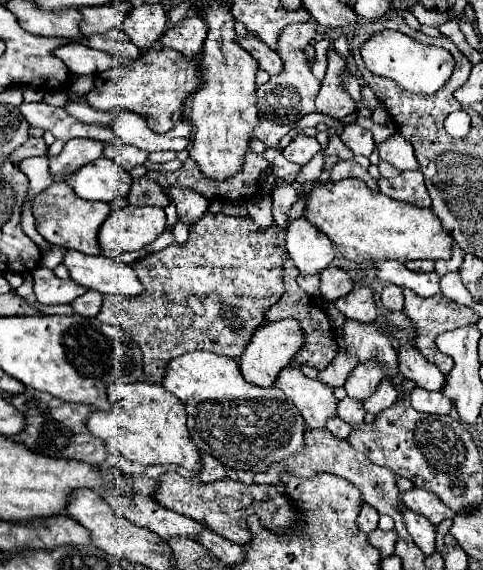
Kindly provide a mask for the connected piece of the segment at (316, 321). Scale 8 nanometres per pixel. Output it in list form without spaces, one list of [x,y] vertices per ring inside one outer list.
[[[289,260],[289,266],[285,268],[285,274],[283,274],[283,280],[285,280],[285,294],[281,298],[281,302],[277,306],[273,306],[267,314],[267,320],[281,320],[281,318],[297,318],[303,332],[305,332],[305,346],[303,350],[297,354],[297,362],[303,364],[303,366],[311,366],[315,370],[323,370],[331,364],[331,360],[335,358],[337,354],[337,344],[335,344],[335,338],[333,338],[333,330],[331,330],[331,322],[327,318],[327,314],[323,312],[321,306],[317,306],[313,302],[313,298],[299,288],[297,284],[297,276],[299,276],[299,270],[295,270],[293,262]]]

